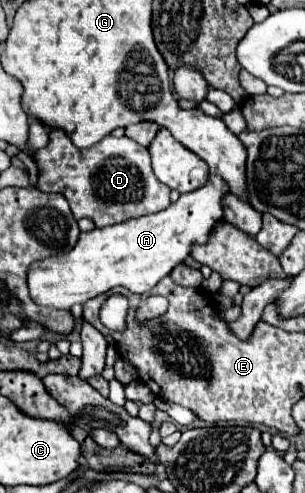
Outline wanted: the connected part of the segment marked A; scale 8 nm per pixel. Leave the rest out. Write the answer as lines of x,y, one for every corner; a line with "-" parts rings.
209,175
203,187
183,193
177,203
171,203
159,213
81,233
77,247
65,257
49,257
33,265
35,271
29,271
31,299
37,305
69,309
113,287
125,287
137,295
151,291
159,279
169,275
173,267
191,255
193,245
205,245
213,227
225,221
223,197
227,193
229,185
219,175

